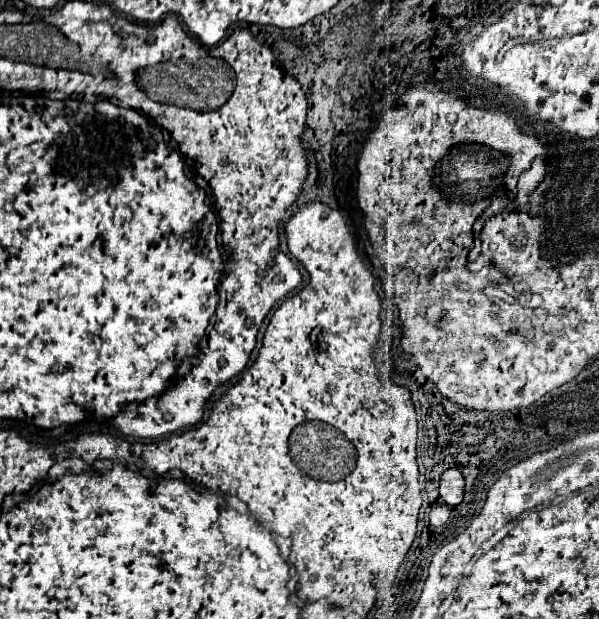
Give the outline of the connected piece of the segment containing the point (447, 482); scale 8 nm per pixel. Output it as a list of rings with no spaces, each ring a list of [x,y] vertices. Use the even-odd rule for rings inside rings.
[[[448,468],[440,478],[440,496],[446,504],[456,506],[462,502],[464,494],[464,476],[458,468]]]

